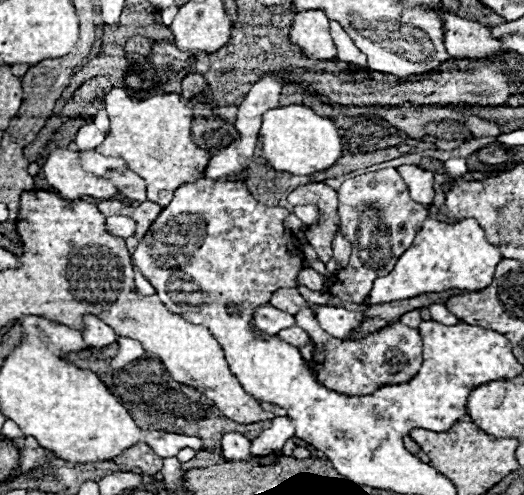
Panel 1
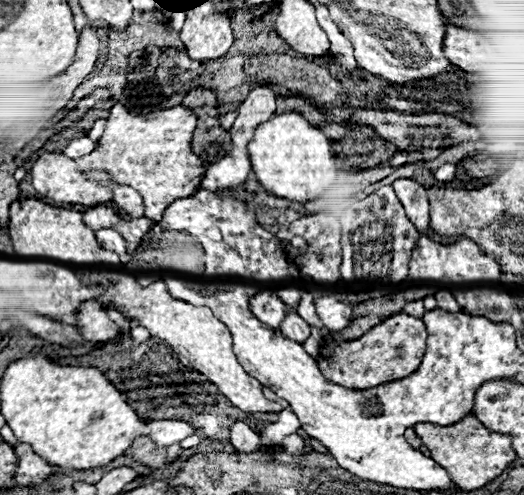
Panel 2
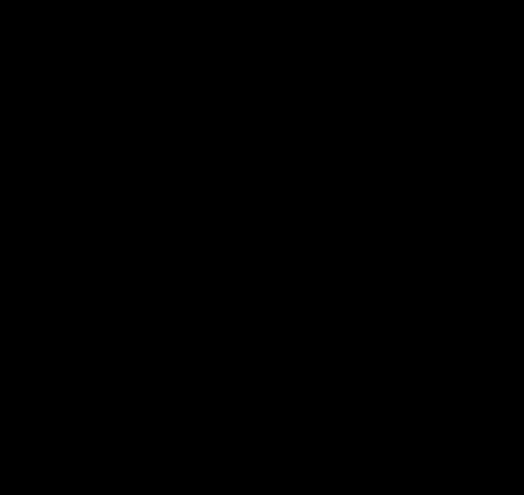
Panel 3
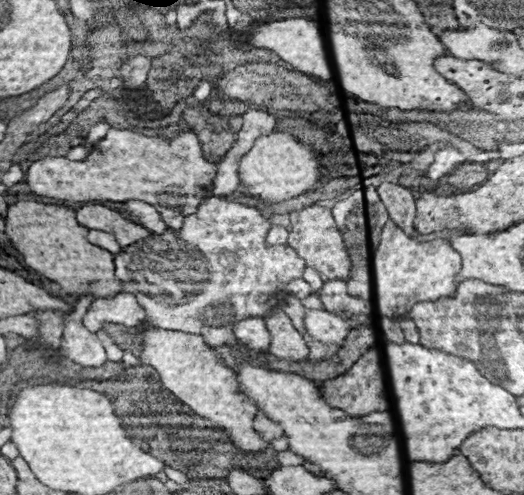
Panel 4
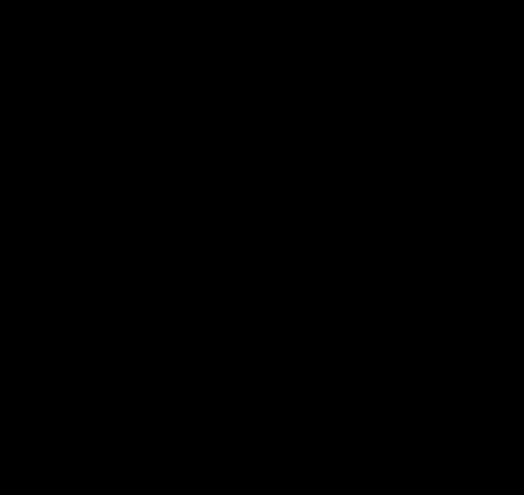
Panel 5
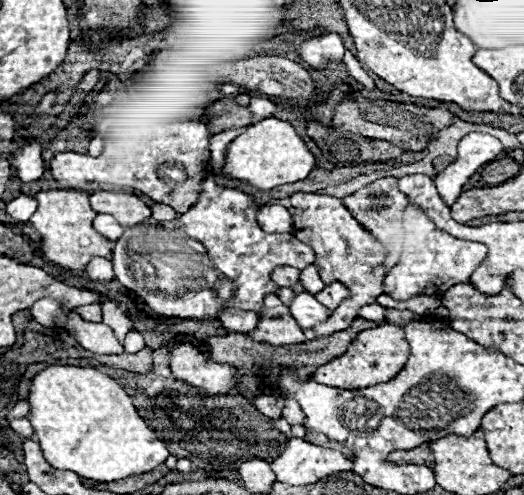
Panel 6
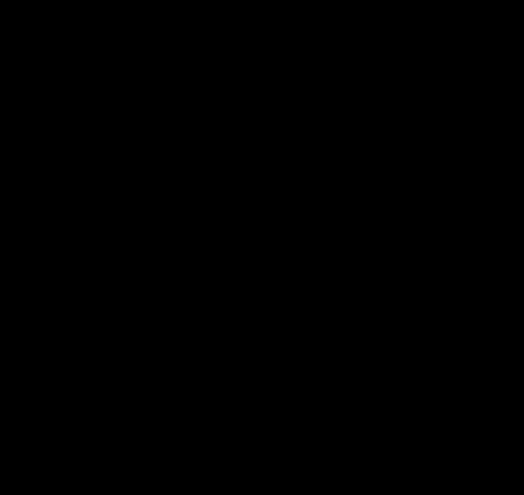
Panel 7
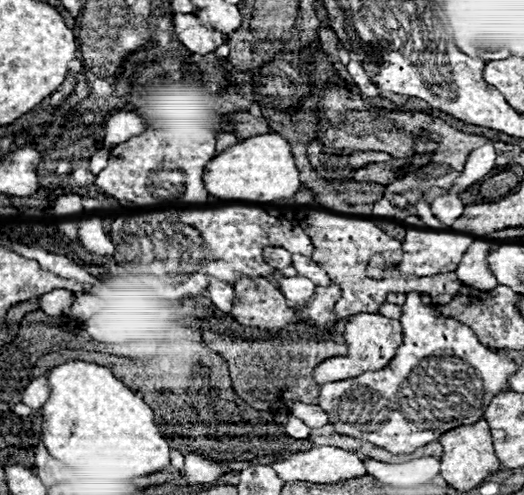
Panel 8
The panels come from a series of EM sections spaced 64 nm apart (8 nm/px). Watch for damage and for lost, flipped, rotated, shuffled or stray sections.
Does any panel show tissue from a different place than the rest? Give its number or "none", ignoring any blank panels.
none

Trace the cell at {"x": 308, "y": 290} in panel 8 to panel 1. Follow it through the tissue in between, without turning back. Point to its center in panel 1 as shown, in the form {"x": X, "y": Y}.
{"x": 338, "y": 323}

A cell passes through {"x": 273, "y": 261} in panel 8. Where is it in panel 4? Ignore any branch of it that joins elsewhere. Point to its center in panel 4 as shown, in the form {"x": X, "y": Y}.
{"x": 299, "y": 288}

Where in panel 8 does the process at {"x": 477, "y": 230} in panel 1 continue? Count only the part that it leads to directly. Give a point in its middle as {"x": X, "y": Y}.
{"x": 434, "y": 245}

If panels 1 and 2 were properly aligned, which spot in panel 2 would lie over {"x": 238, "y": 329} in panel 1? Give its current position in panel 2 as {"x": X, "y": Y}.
{"x": 244, "y": 314}

